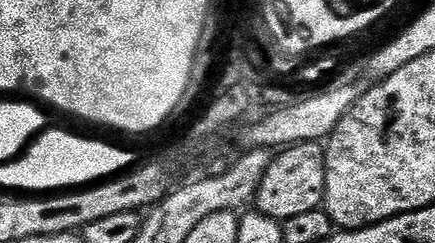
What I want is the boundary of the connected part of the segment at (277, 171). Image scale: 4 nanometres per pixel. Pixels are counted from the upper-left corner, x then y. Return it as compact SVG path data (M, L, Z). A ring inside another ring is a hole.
M321 143L299 144L292 148L279 151L270 161L260 182L256 197L257 211L264 213L273 220L287 220L296 214L304 214L307 210L316 210L323 207L326 199L326 157Z

